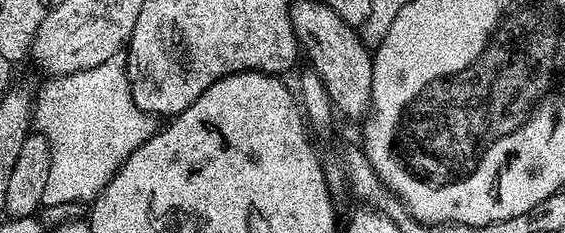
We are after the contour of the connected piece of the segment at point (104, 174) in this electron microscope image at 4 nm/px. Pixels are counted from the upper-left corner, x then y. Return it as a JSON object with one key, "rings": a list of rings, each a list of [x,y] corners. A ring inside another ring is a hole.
{"rings":[[[123,53],[109,57],[109,61],[105,61],[105,65],[97,65],[97,69],[85,69],[81,73],[51,77],[46,81],[48,83],[40,89],[39,95],[37,91],[38,106],[33,111],[38,130],[51,146],[49,181],[45,184],[43,207],[59,207],[62,203],[90,204],[105,189],[119,166],[155,135],[156,116],[146,115],[133,101],[127,80],[127,56]],[[39,103],[43,107],[55,107],[51,111],[52,119],[47,119],[47,111],[39,107]]]}

